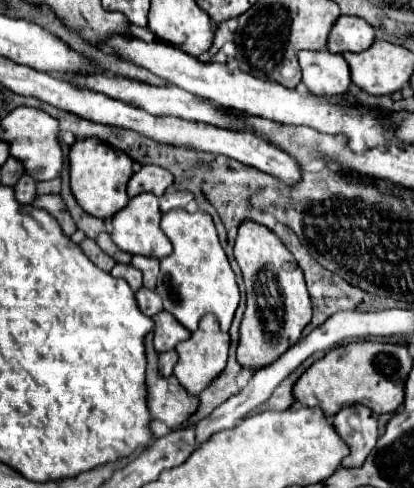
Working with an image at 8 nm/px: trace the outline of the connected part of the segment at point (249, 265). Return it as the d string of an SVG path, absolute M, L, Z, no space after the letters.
M241 221L235 239L235 259L247 289L247 309L239 325L237 361L241 365L263 367L299 341L303 327L311 321L309 293L293 253L283 245L277 233L257 221Z

